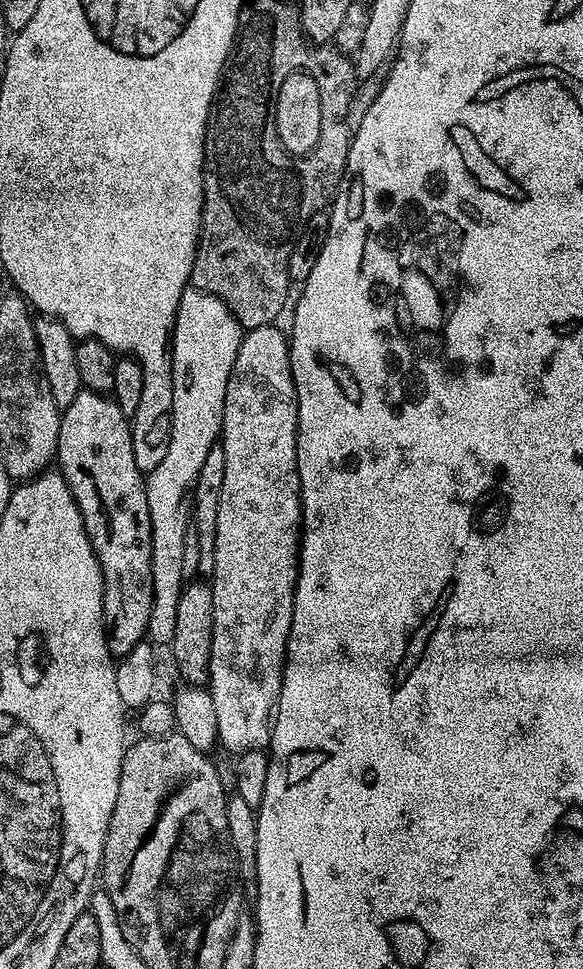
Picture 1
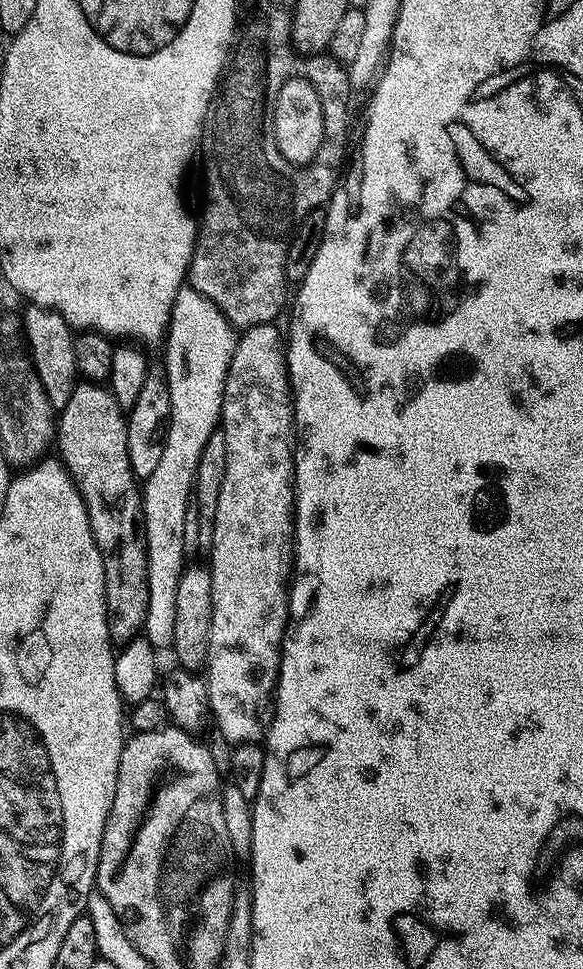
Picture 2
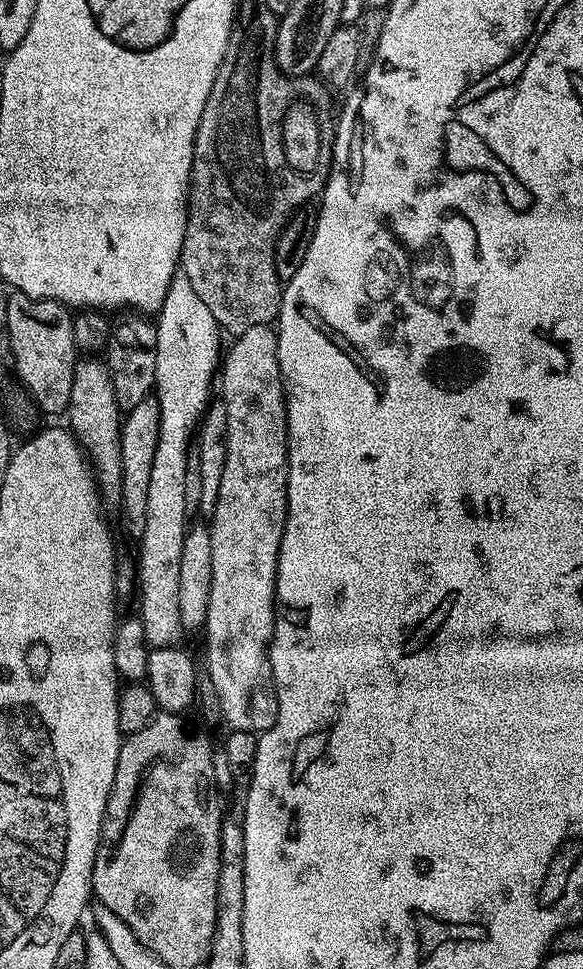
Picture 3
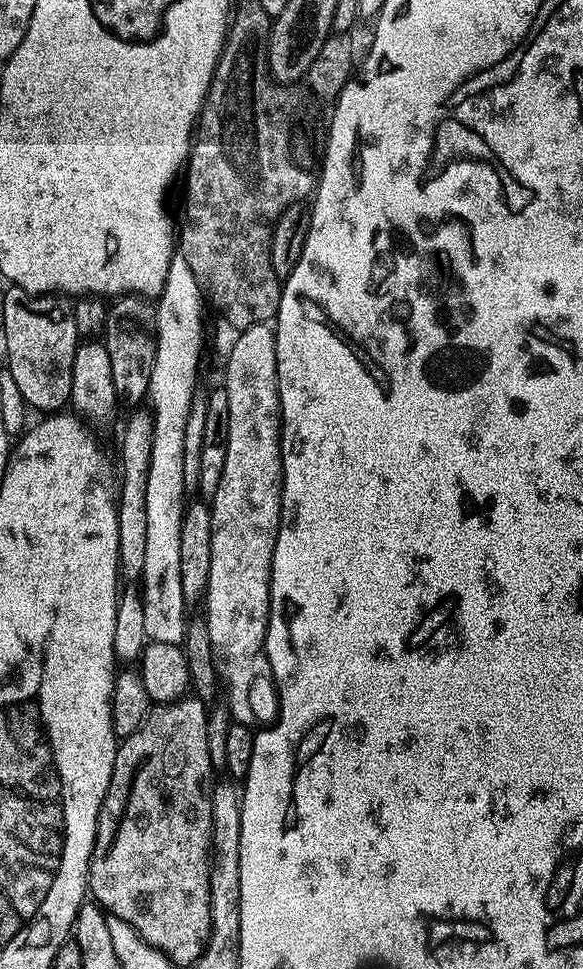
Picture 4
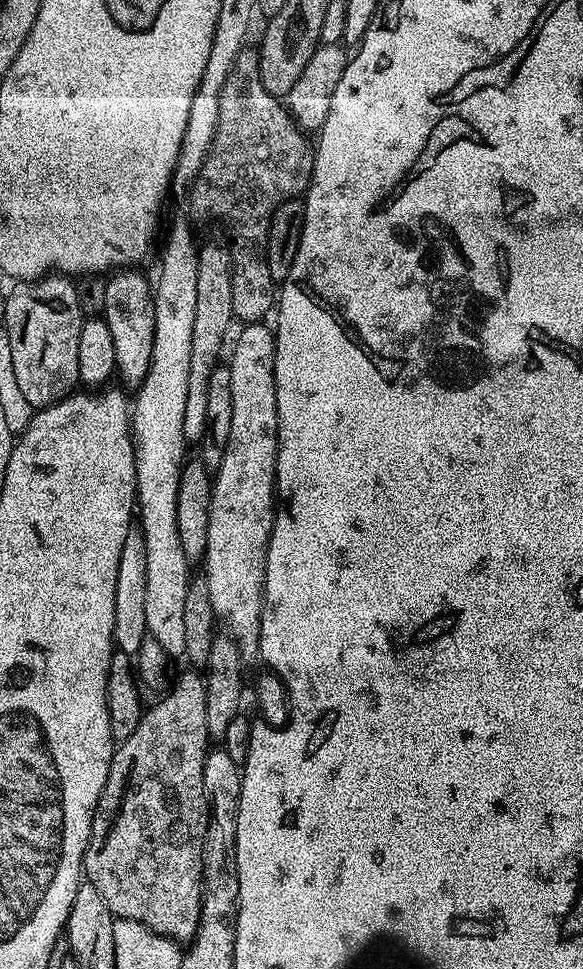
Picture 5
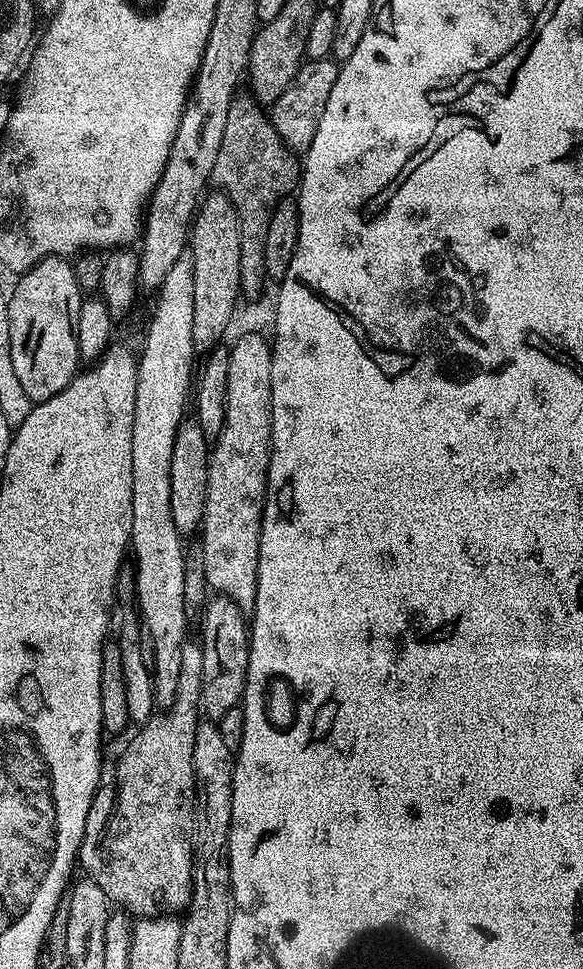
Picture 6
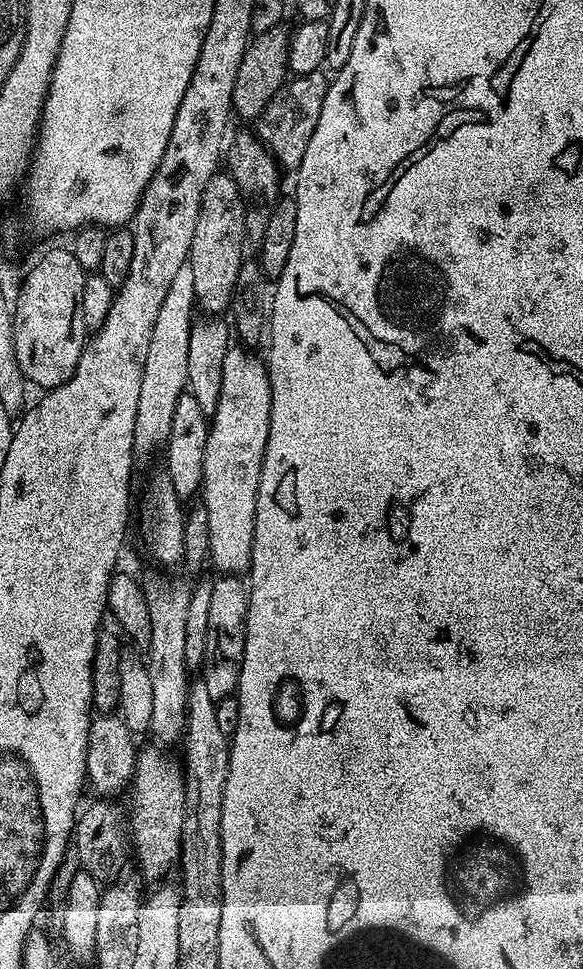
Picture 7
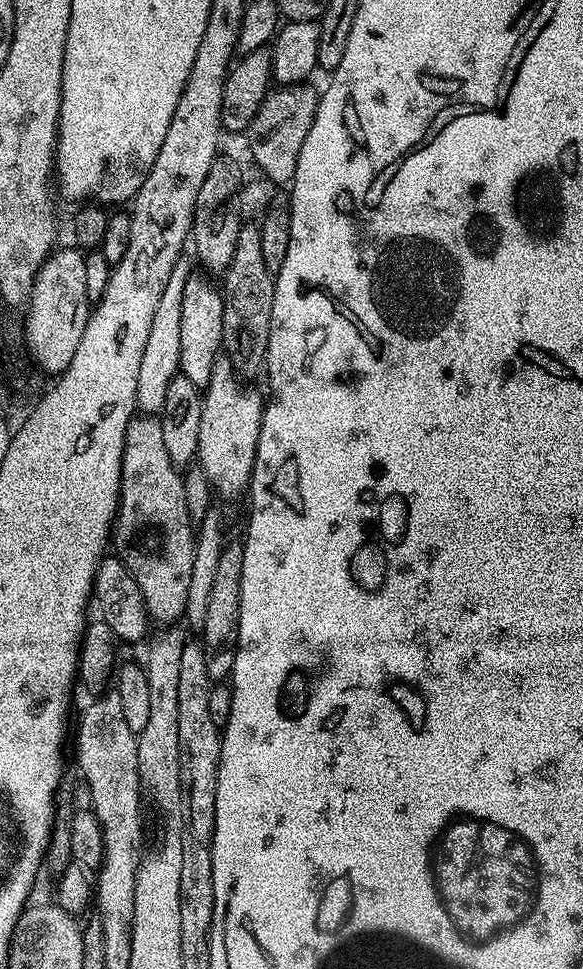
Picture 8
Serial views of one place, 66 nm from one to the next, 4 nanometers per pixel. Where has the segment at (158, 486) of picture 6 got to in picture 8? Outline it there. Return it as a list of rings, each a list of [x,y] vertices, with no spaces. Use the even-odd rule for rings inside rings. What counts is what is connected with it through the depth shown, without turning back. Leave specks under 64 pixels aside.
[[[181,262],[174,266],[170,282],[154,310],[154,322],[150,322],[150,335],[146,338],[146,351],[142,353],[142,367],[138,369],[136,391],[136,407],[144,414],[160,413],[162,404],[166,402],[166,386],[170,386],[170,382],[180,371],[182,286],[186,286],[186,278],[190,274],[190,268],[186,264]],[[172,626],[161,636],[152,640],[148,648],[148,657],[142,660],[146,674],[146,683],[150,685],[150,719],[146,730],[138,733],[138,762],[140,763],[140,786],[145,797],[148,796],[168,812],[181,803],[180,799],[180,743],[178,742],[178,673],[182,662],[182,650],[186,637]]]

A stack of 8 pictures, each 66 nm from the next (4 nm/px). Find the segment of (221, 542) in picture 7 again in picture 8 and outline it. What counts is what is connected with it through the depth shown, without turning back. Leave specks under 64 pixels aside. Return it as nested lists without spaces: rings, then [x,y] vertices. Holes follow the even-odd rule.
[[[221,354],[210,370],[210,382],[203,389],[202,418],[198,429],[198,465],[208,475],[212,488],[228,500],[236,500],[249,491],[252,467],[258,450],[258,434],[264,417],[265,397],[252,388],[243,388],[228,358]]]

